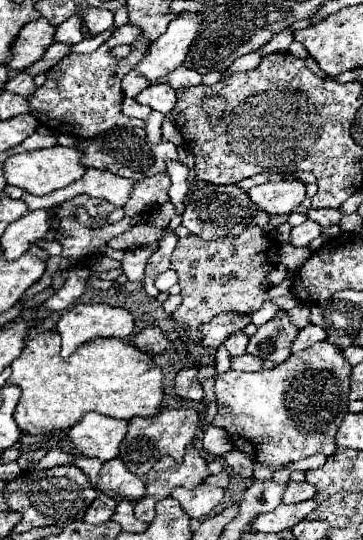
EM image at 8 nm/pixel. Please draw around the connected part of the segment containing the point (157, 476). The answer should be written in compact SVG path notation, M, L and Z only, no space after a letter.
M188 448L182 462L174 462L174 458L160 458L154 468L146 474L146 496L164 500L176 486L184 486L188 490L196 488L208 476L208 462L198 454L196 448Z

